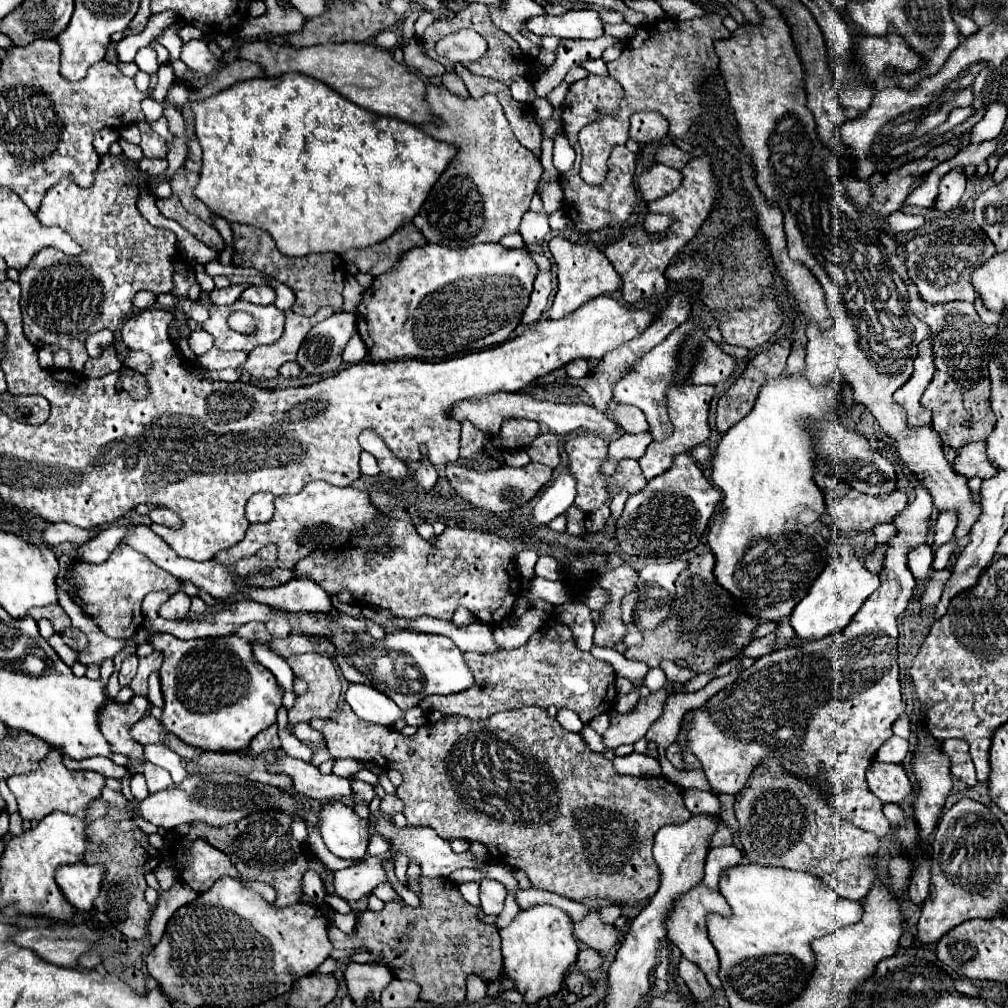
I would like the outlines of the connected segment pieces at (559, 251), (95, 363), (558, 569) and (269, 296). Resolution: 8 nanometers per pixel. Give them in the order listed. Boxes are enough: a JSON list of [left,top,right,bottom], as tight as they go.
[[549,236,621,320],[85,344,121,378],[535,556,562,581],[239,286,275,306]]

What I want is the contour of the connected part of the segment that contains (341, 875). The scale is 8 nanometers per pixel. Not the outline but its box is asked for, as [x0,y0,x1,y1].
[333,856,387,902]

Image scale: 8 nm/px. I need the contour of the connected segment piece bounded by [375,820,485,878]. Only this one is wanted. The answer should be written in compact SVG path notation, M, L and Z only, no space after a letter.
M377 820L375 826L377 826L377 832L381 832L381 836L385 836L399 850L399 854L407 856L409 860L415 860L421 866L421 874L423 876L429 876L429 878L447 878L451 872L461 870L461 868L475 868L475 870L483 870L485 868L485 862L477 860L471 850L467 850L463 854L455 854L449 848L449 842L443 840L433 828L423 828L423 826L421 828L411 828L411 826L395 828L387 820Z

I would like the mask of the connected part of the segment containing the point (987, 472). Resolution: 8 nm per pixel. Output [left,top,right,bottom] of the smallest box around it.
[953,442,995,478]

